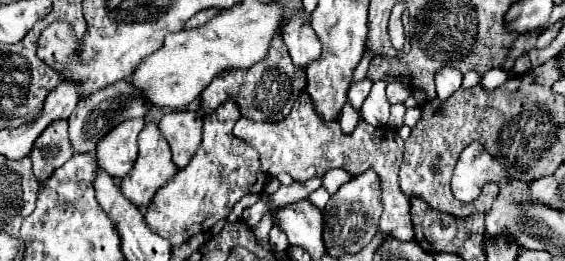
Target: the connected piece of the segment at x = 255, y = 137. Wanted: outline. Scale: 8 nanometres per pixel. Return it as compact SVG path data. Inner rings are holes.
M303 92L297 98L291 114L281 122L253 122L249 118L239 118L235 122L233 134L245 142L249 142L261 156L261 170L265 174L277 176L279 172L287 172L297 182L305 182L317 174L325 174L333 168L345 168L349 174L361 174L373 166L373 170L381 178L383 188L383 214L379 228L381 232L395 236L397 240L413 240L413 226L409 218L409 198L399 188L399 166L403 162L403 140L393 128L377 128L367 122L359 122L357 130L351 136L345 136L339 128L339 122L323 124L315 114L309 94Z

